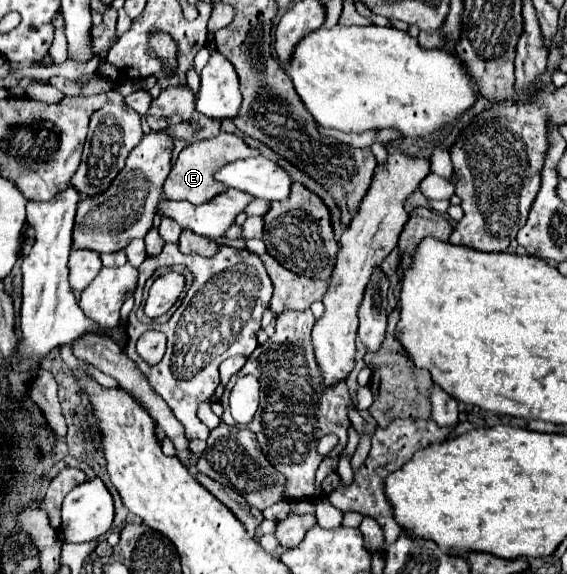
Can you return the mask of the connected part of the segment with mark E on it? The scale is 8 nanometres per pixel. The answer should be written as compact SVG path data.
M222 132L216 138L194 142L188 148L184 148L180 152L178 160L174 162L170 174L164 182L164 196L170 200L188 200L192 204L204 204L206 200L212 200L214 196L218 196L218 192L226 190L224 184L218 184L218 180L214 180L214 172L218 172L218 168L222 168L222 164L230 164L240 158L252 158L258 154L260 152L256 148L250 148L238 134Z

